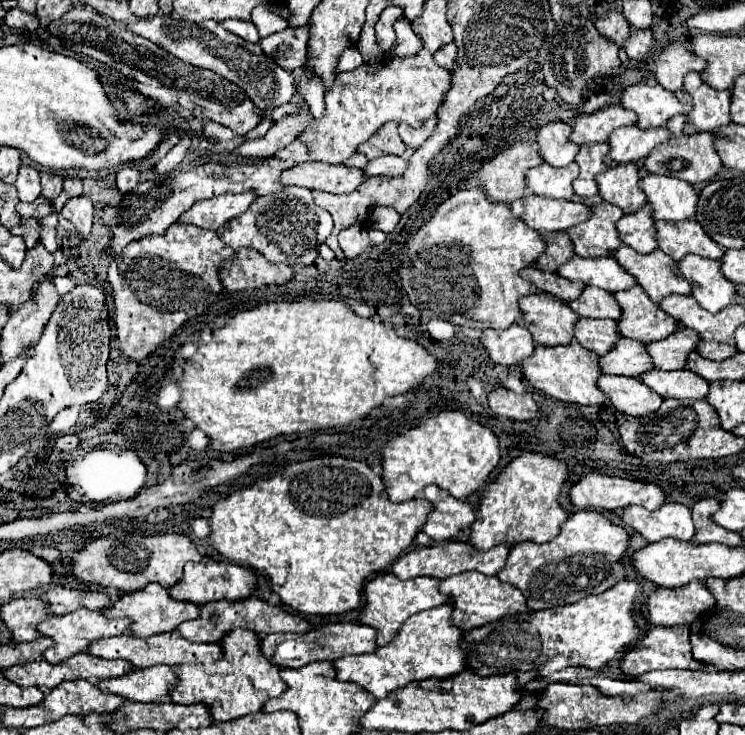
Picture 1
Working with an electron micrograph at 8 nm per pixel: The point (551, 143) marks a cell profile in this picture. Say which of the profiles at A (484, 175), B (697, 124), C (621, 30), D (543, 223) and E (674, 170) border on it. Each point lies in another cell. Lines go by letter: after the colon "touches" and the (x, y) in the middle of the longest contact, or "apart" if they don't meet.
A: touches (539, 152)
B: apart
C: apart
D: apart
E: apart

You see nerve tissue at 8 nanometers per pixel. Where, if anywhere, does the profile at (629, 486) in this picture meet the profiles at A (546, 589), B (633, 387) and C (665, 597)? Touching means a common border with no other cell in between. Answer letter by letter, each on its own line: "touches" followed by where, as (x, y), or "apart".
A: touches (586, 509)
B: apart
C: apart

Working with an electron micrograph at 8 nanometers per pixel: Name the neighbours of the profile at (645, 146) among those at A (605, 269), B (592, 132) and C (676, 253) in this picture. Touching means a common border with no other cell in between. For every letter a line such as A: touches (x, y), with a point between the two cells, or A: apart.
A: apart
B: touches (618, 127)
C: apart

